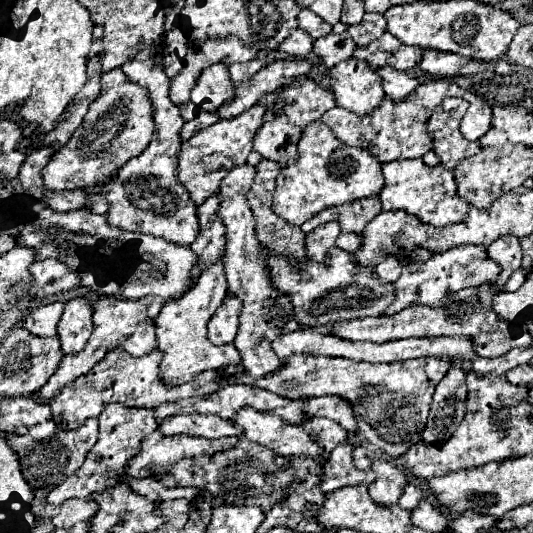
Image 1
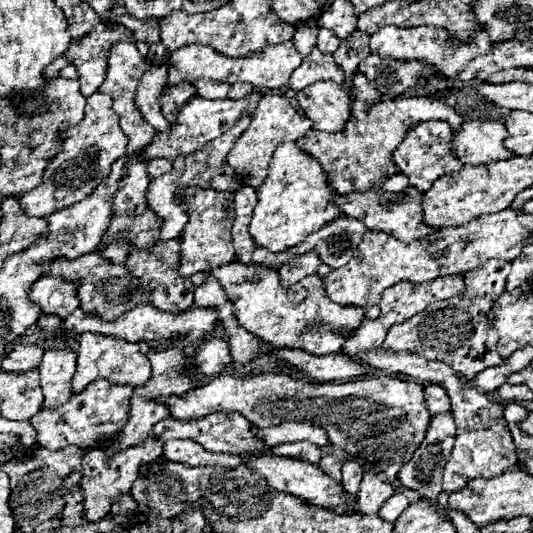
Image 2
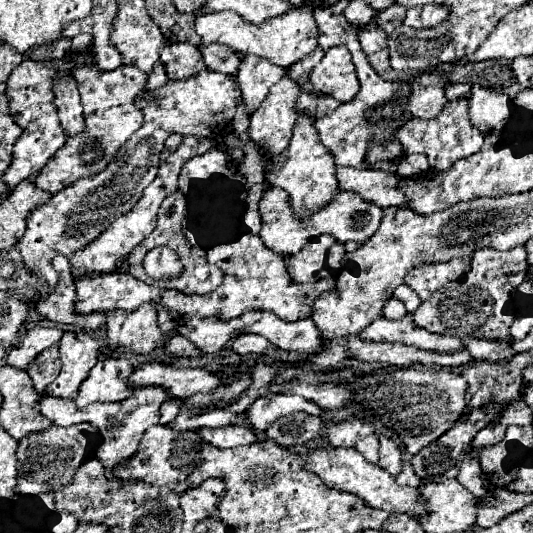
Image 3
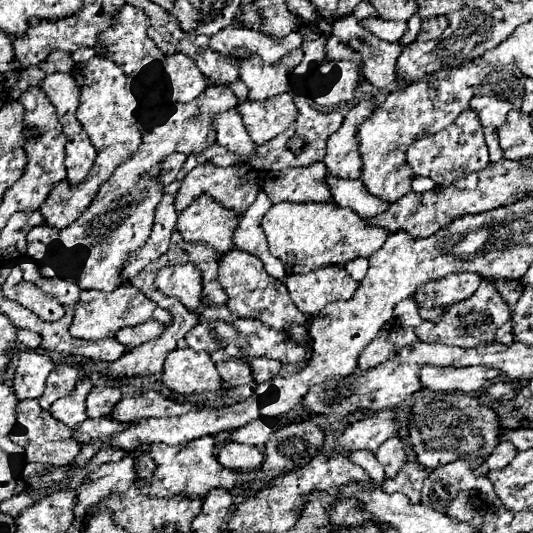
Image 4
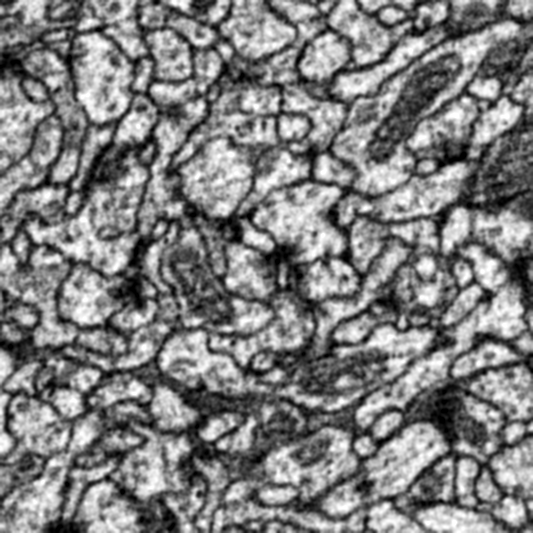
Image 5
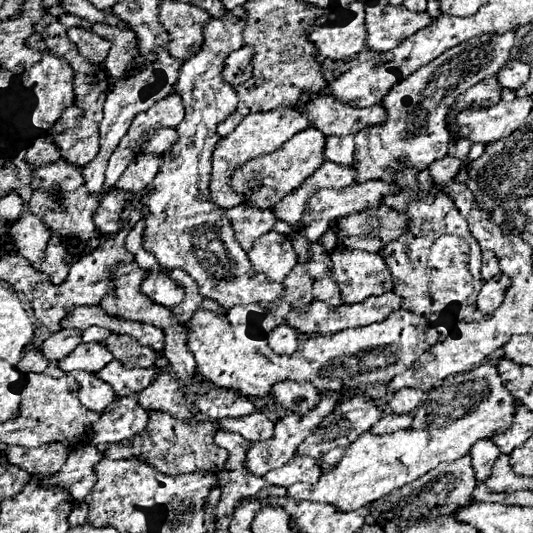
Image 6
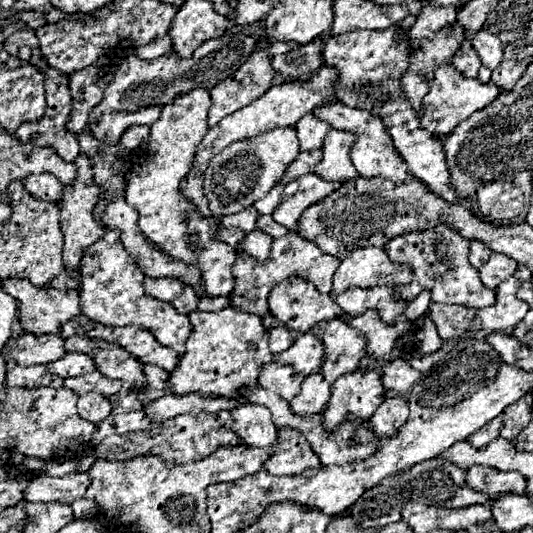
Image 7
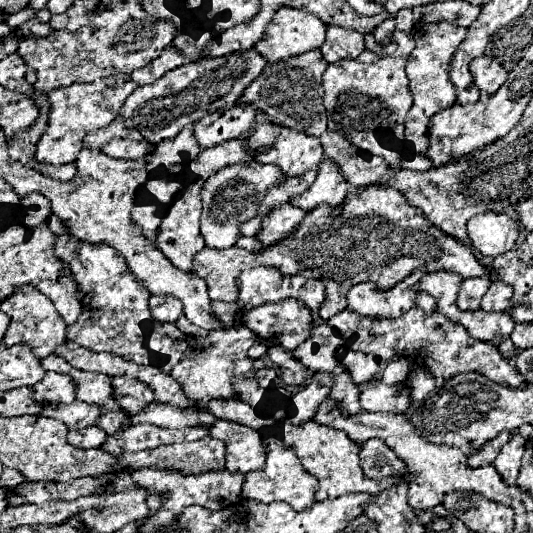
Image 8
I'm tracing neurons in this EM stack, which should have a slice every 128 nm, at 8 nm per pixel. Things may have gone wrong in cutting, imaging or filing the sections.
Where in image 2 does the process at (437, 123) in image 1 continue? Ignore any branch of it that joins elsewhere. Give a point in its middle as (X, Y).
(424, 157)

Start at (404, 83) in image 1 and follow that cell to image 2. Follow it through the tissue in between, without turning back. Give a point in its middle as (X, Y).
(362, 89)

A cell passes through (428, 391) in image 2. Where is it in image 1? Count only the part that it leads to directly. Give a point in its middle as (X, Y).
(435, 368)

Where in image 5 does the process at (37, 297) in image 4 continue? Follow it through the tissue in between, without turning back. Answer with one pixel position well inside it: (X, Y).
(22, 246)

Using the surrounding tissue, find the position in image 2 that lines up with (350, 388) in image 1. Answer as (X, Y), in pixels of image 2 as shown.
(334, 410)

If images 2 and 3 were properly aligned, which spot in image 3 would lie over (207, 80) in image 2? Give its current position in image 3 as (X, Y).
(228, 56)

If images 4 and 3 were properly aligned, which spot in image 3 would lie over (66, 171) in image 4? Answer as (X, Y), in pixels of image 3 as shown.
(61, 153)

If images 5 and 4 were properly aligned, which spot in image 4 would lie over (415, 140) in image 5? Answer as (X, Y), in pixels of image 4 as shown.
(420, 157)

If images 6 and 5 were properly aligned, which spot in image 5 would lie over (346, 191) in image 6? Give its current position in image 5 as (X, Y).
(323, 207)

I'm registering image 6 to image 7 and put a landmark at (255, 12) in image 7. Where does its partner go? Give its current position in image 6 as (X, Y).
(282, 19)

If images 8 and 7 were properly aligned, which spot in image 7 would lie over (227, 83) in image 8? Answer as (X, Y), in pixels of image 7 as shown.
(229, 58)

